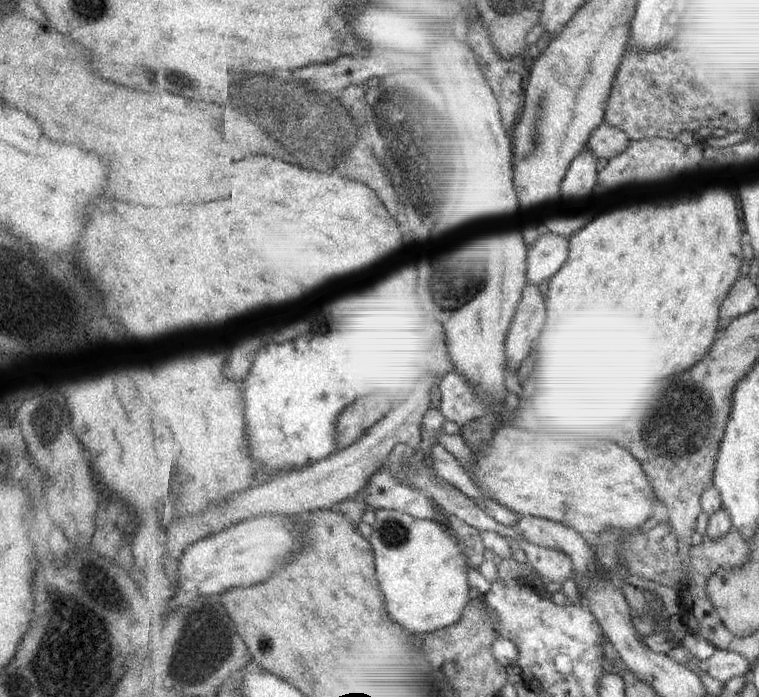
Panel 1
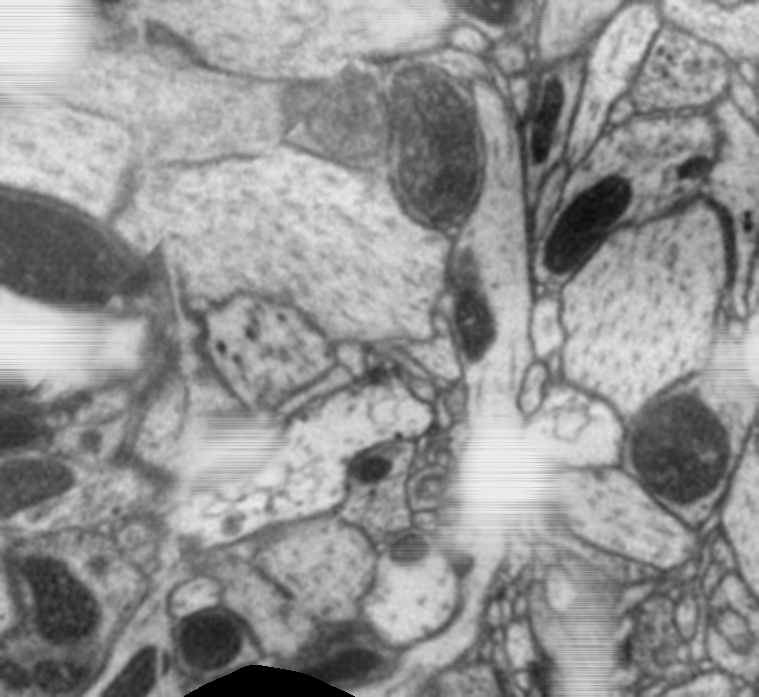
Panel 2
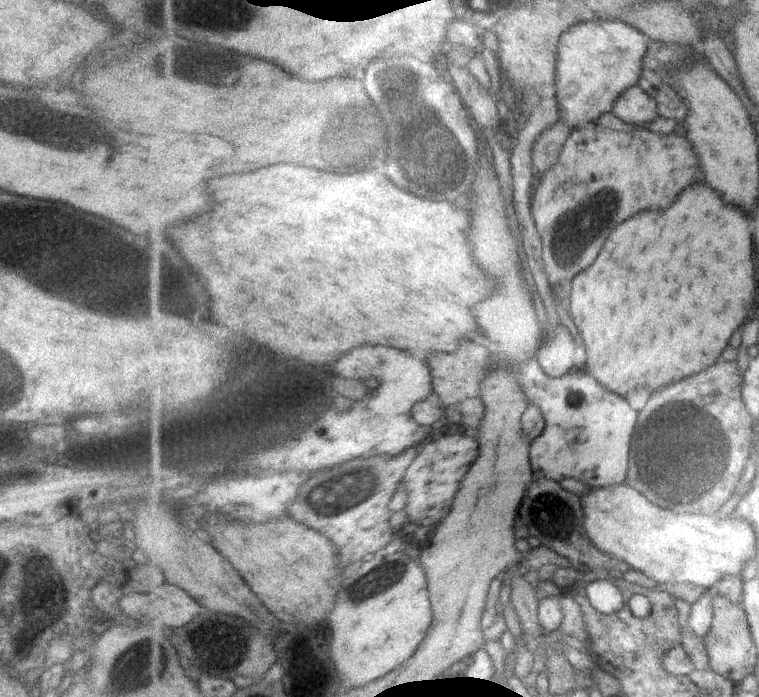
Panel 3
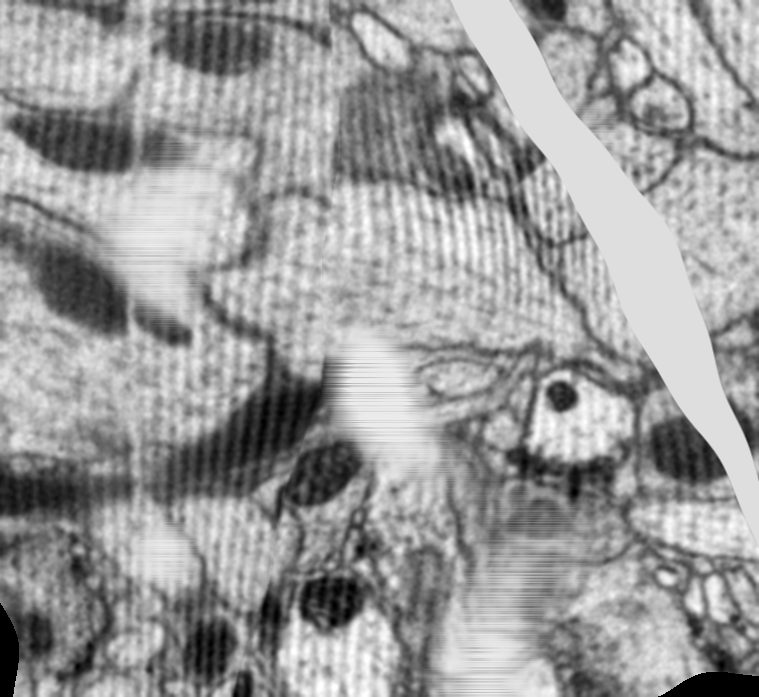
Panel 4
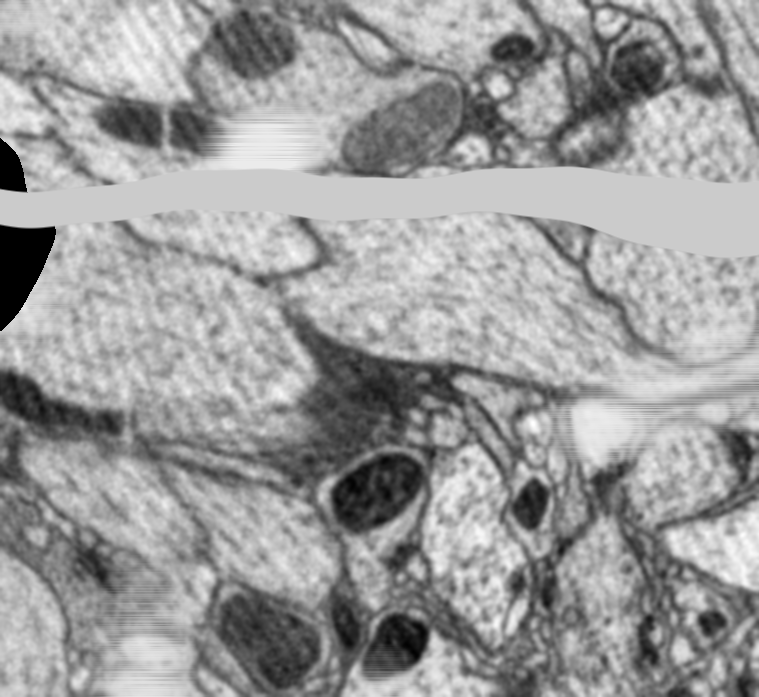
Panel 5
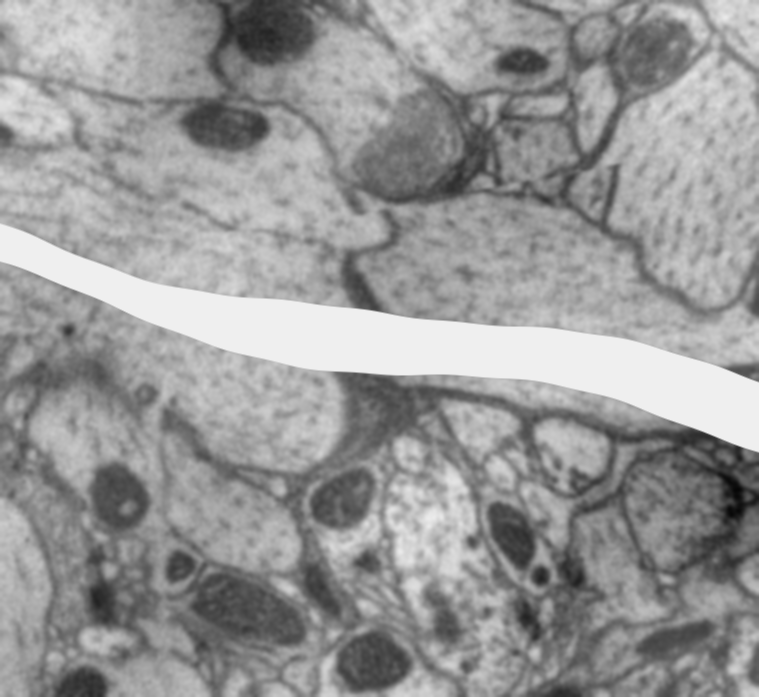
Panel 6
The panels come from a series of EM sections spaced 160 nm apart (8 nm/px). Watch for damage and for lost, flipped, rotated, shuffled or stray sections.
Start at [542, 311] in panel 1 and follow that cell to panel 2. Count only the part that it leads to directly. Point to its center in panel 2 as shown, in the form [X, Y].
[533, 392]

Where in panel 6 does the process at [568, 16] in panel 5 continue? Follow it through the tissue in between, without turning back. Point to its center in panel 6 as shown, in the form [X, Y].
[599, 103]

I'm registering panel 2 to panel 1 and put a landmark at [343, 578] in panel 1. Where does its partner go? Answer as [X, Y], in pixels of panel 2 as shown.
[350, 587]

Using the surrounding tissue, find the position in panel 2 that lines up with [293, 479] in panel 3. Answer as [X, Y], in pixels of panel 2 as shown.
[332, 456]

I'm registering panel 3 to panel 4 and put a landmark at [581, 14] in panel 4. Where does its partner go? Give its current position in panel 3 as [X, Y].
[553, 7]

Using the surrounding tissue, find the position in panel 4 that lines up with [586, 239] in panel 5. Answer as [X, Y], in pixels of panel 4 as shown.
[567, 224]

